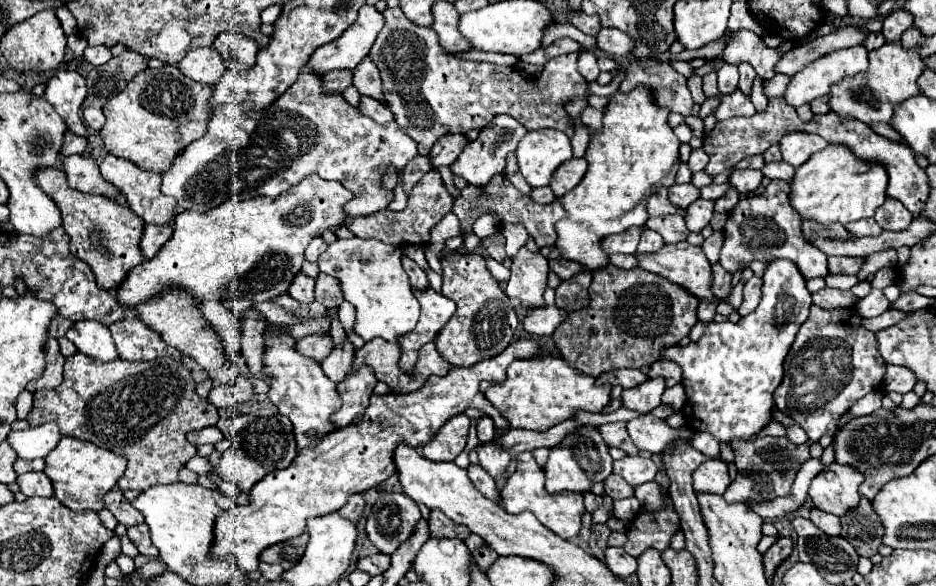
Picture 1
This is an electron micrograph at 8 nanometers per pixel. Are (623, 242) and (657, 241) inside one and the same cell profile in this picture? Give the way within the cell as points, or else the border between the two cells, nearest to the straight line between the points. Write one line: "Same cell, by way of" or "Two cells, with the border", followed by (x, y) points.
Two cells, with the border (637, 252), (637, 248), (641, 239), (641, 234), (643, 233), (644, 228)

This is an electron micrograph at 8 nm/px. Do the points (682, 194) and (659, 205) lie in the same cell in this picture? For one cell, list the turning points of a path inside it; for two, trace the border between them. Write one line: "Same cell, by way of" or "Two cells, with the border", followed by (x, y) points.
Two cells, with the border (667, 188), (668, 199), (676, 207), (687, 209)

